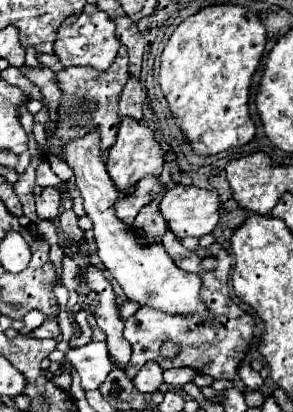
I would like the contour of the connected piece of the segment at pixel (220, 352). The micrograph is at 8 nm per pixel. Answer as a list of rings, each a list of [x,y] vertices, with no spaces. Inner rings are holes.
[[[171,231],[163,235],[163,247],[173,259],[177,267],[181,267],[187,273],[197,273],[203,281],[201,285],[201,301],[207,305],[207,311],[213,315],[211,321],[203,321],[201,317],[179,317],[179,315],[167,315],[157,309],[151,309],[149,305],[143,305],[135,315],[131,315],[125,321],[125,339],[133,345],[133,355],[127,365],[127,377],[133,379],[137,371],[147,363],[147,361],[157,361],[161,369],[171,369],[171,367],[191,367],[197,369],[201,375],[211,375],[213,379],[229,379],[233,381],[237,375],[237,365],[241,357],[247,353],[249,343],[253,339],[255,331],[255,321],[251,315],[241,311],[237,303],[231,299],[229,291],[229,271],[231,271],[231,257],[229,253],[219,245],[211,245],[209,249],[199,249],[197,253],[187,251],[177,237],[173,237]],[[205,257],[215,257],[219,261],[219,271],[203,271],[201,261]],[[163,341],[173,341],[181,347],[179,357],[175,359],[163,359],[159,355],[159,347]]]

